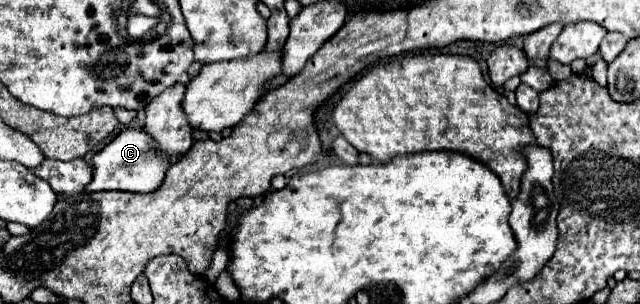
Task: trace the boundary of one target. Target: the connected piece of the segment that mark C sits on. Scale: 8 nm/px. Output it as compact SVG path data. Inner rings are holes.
M126 128L122 130L110 144L106 144L92 158L92 182L86 186L88 192L100 190L120 190L120 192L136 192L150 194L160 188L166 176L166 160L152 152L154 142L146 134L144 128Z

